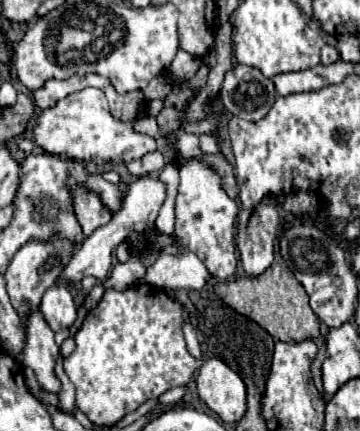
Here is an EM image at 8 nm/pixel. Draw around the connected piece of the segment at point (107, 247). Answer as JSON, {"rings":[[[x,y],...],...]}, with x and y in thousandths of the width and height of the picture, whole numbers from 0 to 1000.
{"rings":[[[389,411],[383,420],[372,420],[361,434],[356,434],[356,448],[344,457],[344,471],[339,471],[339,490],[328,490],[322,499],[311,499],[311,513],[278,531],[267,531],[250,550],[233,555],[222,582],[200,596],[200,606],[189,610],[189,619],[178,624],[172,643],[189,647],[189,652],[222,652],[244,638],[289,652],[311,624],[311,587],[317,578],[350,559],[350,550],[372,536],[400,536],[411,517],[428,517],[433,513],[433,499],[450,480],[461,462],[461,439],[450,429],[444,415],[422,415],[422,411]]]}

